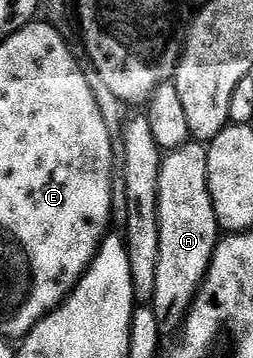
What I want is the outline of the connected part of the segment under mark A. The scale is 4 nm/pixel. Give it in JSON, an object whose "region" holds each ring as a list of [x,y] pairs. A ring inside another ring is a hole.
{"region":[[[190,142],[182,148],[172,149],[162,159],[157,183],[157,209],[161,226],[159,266],[152,303],[158,309],[173,308],[178,318],[184,317],[193,307],[197,293],[205,282],[205,275],[209,273],[219,239],[217,214],[209,189],[208,158],[208,147],[201,142]]]}

